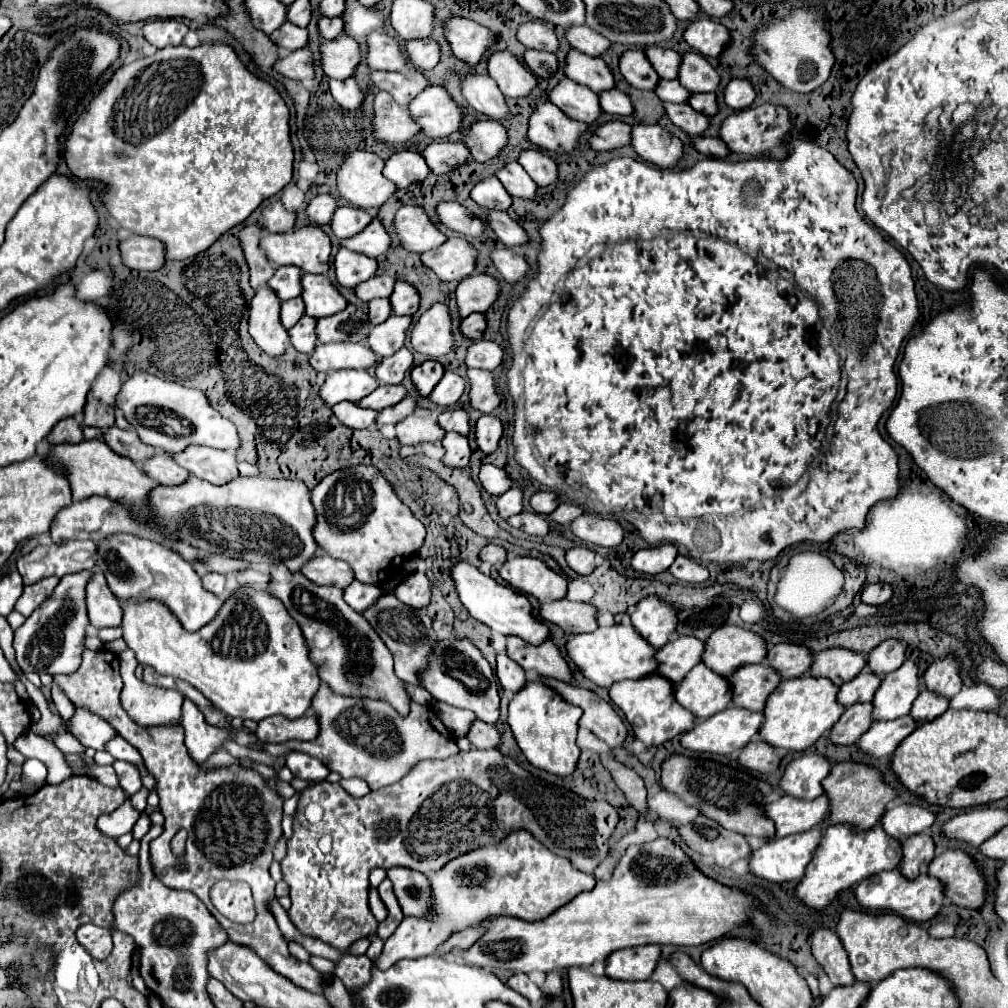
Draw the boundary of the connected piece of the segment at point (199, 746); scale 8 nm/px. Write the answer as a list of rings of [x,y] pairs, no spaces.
[[[187,698],[183,702],[183,722],[181,724],[185,730],[185,746],[189,748],[189,756],[197,764],[203,764],[211,756],[211,752],[215,752],[217,748],[223,746],[225,740],[229,740],[225,732],[217,732],[215,728],[209,728],[199,708]]]

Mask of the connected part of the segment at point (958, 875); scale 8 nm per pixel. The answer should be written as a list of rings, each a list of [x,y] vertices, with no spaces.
[[[945,850],[929,864],[929,876],[943,884],[943,894],[963,908],[979,908],[985,900],[985,882],[971,856],[961,850]]]

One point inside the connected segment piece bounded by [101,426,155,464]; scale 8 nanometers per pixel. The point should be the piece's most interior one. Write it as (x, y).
(126, 443)

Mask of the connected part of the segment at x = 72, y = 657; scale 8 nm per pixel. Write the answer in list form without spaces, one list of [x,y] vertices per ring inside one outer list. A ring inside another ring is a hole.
[[[89,570],[63,576],[57,592],[45,604],[41,604],[27,622],[15,630],[13,648],[17,652],[17,662],[23,672],[47,672],[55,674],[71,674],[81,664],[81,652],[85,650],[85,626],[89,622],[85,612],[85,580],[89,580]]]

